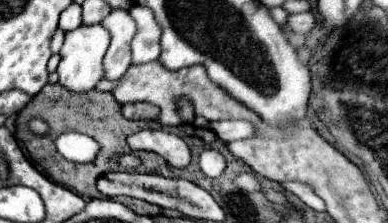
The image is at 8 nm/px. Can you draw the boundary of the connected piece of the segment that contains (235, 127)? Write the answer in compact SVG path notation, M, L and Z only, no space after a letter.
M213 121L209 123L209 129L217 133L225 143L237 141L237 139L247 139L255 133L253 125L249 121Z

